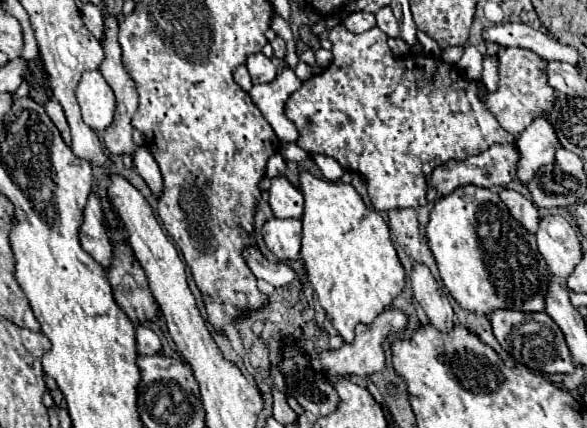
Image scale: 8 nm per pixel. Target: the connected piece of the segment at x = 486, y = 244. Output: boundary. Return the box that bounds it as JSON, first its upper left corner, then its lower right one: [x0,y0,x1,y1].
[427,186,551,316]

